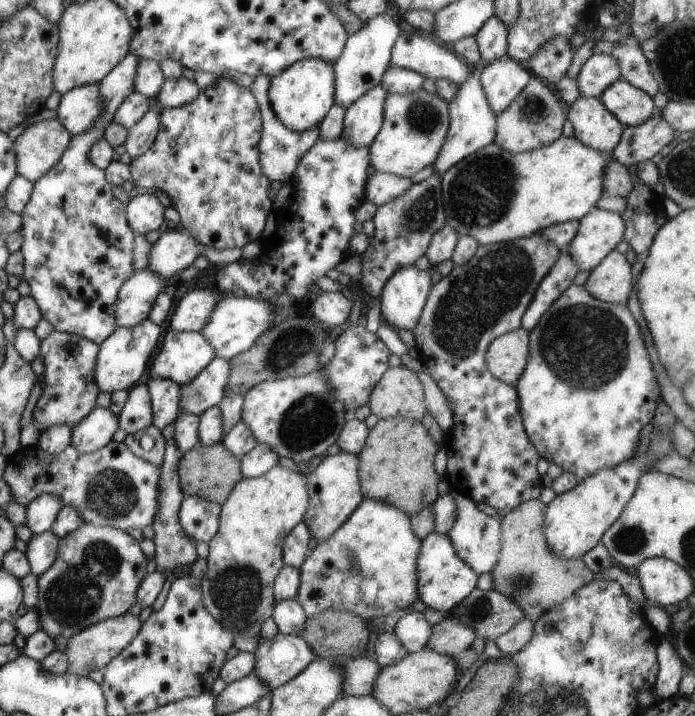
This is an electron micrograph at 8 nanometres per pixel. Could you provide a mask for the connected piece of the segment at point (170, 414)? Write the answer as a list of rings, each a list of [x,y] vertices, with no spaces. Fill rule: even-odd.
[[[147,378],[145,382],[152,399],[152,425],[158,430],[164,430],[168,424],[172,424],[180,410],[180,388],[166,378]]]

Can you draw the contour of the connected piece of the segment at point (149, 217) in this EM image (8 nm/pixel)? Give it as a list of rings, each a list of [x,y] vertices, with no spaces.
[[[139,194],[126,204],[126,218],[130,228],[139,234],[158,230],[164,224],[164,205],[153,194]]]

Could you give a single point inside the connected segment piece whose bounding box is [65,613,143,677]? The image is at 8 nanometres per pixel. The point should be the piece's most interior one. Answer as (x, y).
(92, 648)

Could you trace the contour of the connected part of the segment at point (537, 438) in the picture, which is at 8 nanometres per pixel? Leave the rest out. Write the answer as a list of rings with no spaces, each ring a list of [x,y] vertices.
[[[572,283],[542,314],[529,332],[529,341],[528,364],[515,387],[526,436],[541,458],[575,474],[579,480],[632,458],[639,445],[639,432],[653,422],[661,394],[643,334],[628,307],[602,302],[584,285]]]

